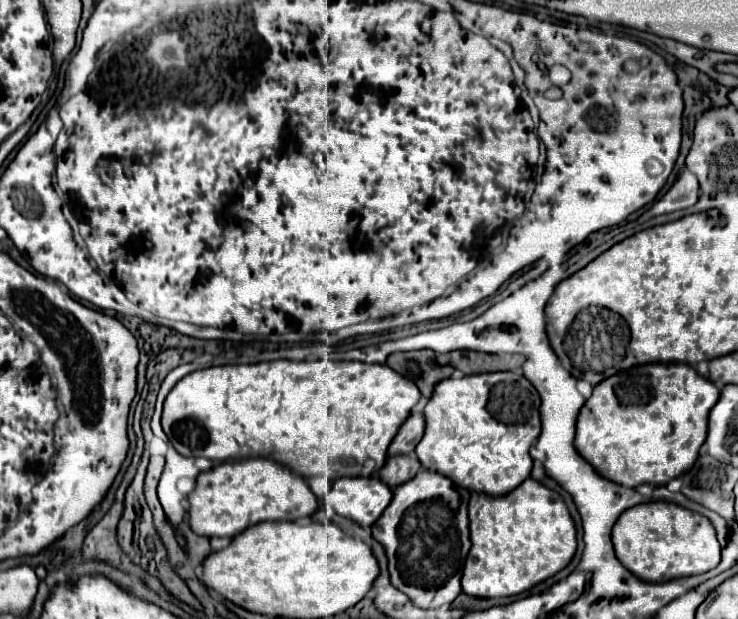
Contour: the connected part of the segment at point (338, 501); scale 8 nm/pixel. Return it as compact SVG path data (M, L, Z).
M343 477L327 495L329 507L361 527L371 527L391 503L391 489L373 477Z

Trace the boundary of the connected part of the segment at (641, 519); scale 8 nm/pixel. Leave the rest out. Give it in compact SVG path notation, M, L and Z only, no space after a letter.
M665 501L637 505L621 513L613 527L611 541L621 565L645 583L701 575L715 569L721 561L721 547L709 519Z

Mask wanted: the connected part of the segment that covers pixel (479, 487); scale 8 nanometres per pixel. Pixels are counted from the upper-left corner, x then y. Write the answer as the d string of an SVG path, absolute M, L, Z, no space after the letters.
M515 371L445 379L423 409L425 435L415 447L417 459L421 467L449 477L467 491L507 495L531 473L529 447L541 433L539 405L535 387Z

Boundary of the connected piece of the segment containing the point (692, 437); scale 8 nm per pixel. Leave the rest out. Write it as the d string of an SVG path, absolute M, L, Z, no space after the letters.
M651 363L633 367L595 385L593 395L585 401L577 419L575 449L601 477L617 485L629 489L637 489L643 483L653 487L667 485L695 465L699 449L707 437L709 411L717 399L719 389L711 385L709 379L701 377L691 365Z

